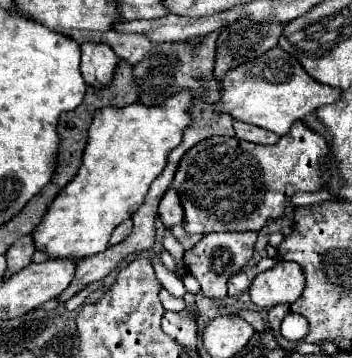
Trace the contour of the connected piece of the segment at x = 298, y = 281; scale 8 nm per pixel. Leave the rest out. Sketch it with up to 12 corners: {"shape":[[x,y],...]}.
{"shape":[[278,260],[250,284],[260,308],[290,304],[304,290],[294,262]]}

